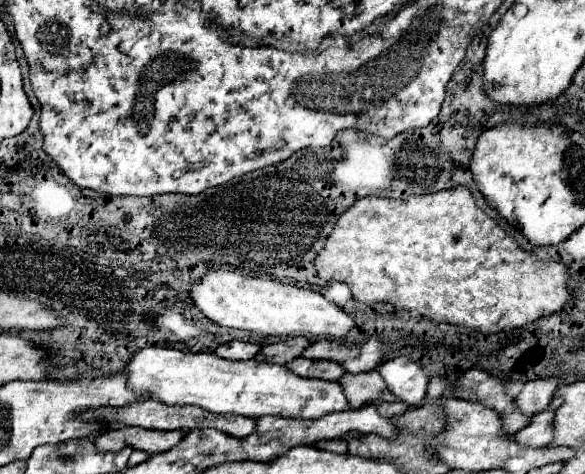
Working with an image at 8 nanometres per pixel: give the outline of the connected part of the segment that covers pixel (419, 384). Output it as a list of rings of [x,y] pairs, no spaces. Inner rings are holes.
[[[407,357],[385,361],[379,367],[379,373],[385,379],[389,391],[397,395],[397,399],[409,405],[417,405],[425,399],[429,377],[421,365],[409,361]]]

